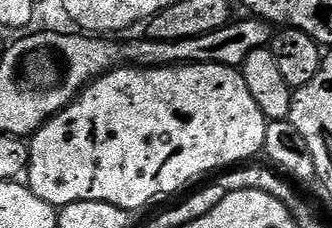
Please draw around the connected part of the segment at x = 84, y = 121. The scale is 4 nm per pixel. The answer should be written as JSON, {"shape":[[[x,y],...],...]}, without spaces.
{"shape":[[[195,64],[195,65],[194,65],[194,66],[158,66],[158,67],[156,67],[156,68],[154,68],[154,69],[152,69],[152,70],[142,70],[142,69],[140,69],[140,68],[118,68],[118,69],[116,69],[116,70],[110,70],[110,71],[109,71],[109,73],[108,73],[108,74],[103,74],[103,75],[101,75],[101,77],[100,77],[100,78],[98,78],[98,79],[96,79],[96,80],[94,80],[94,81],[92,81],[92,82],[90,82],[90,83],[89,83],[89,85],[88,85],[88,86],[86,86],[86,87],[85,87],[85,89],[84,89],[84,90],[82,90],[82,91],[81,91],[81,93],[80,93],[80,94],[78,94],[78,95],[77,95],[77,97],[76,97],[76,98],[74,98],[74,99],[73,99],[73,101],[72,101],[72,102],[70,102],[70,103],[69,103],[69,105],[68,105],[68,106],[65,106],[65,107],[64,107],[64,108],[62,108],[62,109],[61,109],[61,111],[59,111],[59,112],[58,112],[58,114],[57,114],[57,115],[55,115],[55,116],[54,116],[54,118],[49,118],[49,119],[47,119],[47,120],[46,120],[46,121],[45,121],[45,122],[44,122],[44,124],[43,124],[43,125],[41,125],[41,126],[40,126],[40,128],[38,128],[38,129],[37,129],[37,133],[36,133],[36,134],[34,134],[34,135],[32,135],[32,138],[31,138],[31,141],[30,141],[30,142],[29,142],[29,151],[30,151],[30,152],[31,152],[31,160],[30,160],[30,161],[29,161],[29,173],[28,173],[28,175],[27,175],[27,185],[28,185],[28,187],[29,187],[29,189],[30,189],[30,190],[33,190],[33,191],[34,191],[34,192],[35,192],[35,196],[39,196],[39,200],[43,200],[43,201],[44,201],[44,202],[46,202],[46,204],[48,204],[48,206],[51,206],[51,207],[54,207],[54,208],[60,208],[60,207],[63,207],[63,206],[66,206],[66,205],[67,205],[67,204],[75,204],[75,203],[76,203],[76,202],[102,202],[102,203],[103,203],[103,204],[115,204],[115,205],[116,205],[116,206],[118,206],[118,207],[119,207],[119,208],[123,208],[123,209],[124,209],[124,210],[127,210],[127,211],[130,211],[130,212],[136,212],[136,210],[141,210],[141,209],[143,209],[143,208],[144,208],[144,206],[145,206],[145,205],[147,205],[147,204],[148,204],[148,202],[153,202],[153,201],[155,201],[155,200],[156,200],[156,198],[161,198],[161,197],[163,197],[163,196],[164,196],[164,194],[173,194],[173,193],[175,193],[175,192],[176,192],[176,190],[181,190],[181,189],[183,189],[183,188],[184,188],[184,186],[185,186],[185,185],[187,185],[187,184],[188,184],[188,182],[193,182],[193,181],[195,181],[195,180],[196,180],[196,178],[201,178],[201,177],[203,177],[203,176],[204,176],[204,174],[209,174],[209,173],[211,173],[211,172],[212,172],[212,170],[217,170],[217,171],[216,171],[216,172],[221,172],[221,171],[224,171],[224,170],[225,170],[225,169],[226,169],[226,168],[233,168],[233,167],[236,167],[236,166],[237,166],[237,165],[238,165],[238,164],[245,164],[245,163],[248,163],[248,162],[249,162],[249,161],[250,161],[250,160],[253,160],[253,159],[249,159],[249,160],[248,160],[248,158],[253,158],[253,157],[255,157],[255,156],[256,156],[256,154],[258,154],[258,155],[260,155],[260,154],[261,154],[261,153],[262,153],[262,151],[264,151],[264,149],[265,149],[265,137],[266,137],[266,136],[267,136],[267,128],[268,128],[268,127],[269,127],[269,122],[268,122],[268,121],[267,121],[267,120],[266,120],[266,118],[265,118],[265,117],[264,117],[264,116],[263,116],[263,112],[259,112],[259,104],[255,104],[255,99],[253,99],[253,97],[251,97],[251,92],[250,92],[250,91],[249,91],[249,90],[248,90],[248,89],[247,89],[247,80],[243,80],[243,76],[242,76],[242,75],[241,75],[241,71],[240,71],[240,69],[237,69],[237,68],[234,68],[234,67],[231,67],[231,66],[220,66],[220,65],[219,65],[219,64]]]}

